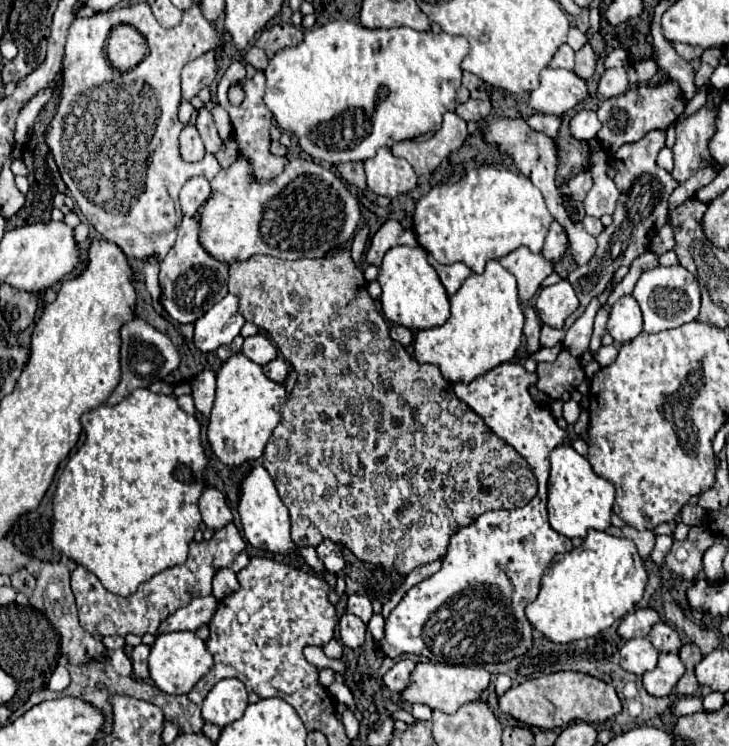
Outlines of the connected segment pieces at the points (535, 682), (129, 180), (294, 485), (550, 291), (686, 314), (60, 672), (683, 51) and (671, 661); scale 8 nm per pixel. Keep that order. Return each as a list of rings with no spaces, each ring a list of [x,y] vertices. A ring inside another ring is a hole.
[[[579,671],[549,673],[511,687],[503,697],[499,697],[499,707],[505,715],[511,715],[519,723],[539,729],[561,729],[573,721],[601,725],[621,713],[617,691],[609,683],[603,683],[601,679],[583,675]]]
[[[147,3],[113,7],[109,11],[95,13],[93,17],[77,17],[69,27],[63,59],[61,101],[57,115],[51,121],[47,145],[85,219],[101,233],[103,239],[119,245],[131,259],[145,259],[149,255],[159,255],[159,259],[163,259],[177,237],[177,211],[169,191],[179,191],[193,175],[203,175],[211,181],[221,169],[211,153],[207,153],[201,163],[185,163],[181,159],[179,133],[185,125],[177,117],[181,103],[181,69],[203,53],[217,49],[219,41],[215,23],[205,19],[199,7],[183,11],[181,23],[171,29],[157,23]]]
[[[341,247],[331,255],[325,255],[323,259],[283,261],[271,255],[253,255],[247,261],[237,261],[229,265],[229,293],[239,299],[239,313],[245,317],[245,321],[265,331],[271,337],[271,341],[277,345],[283,359],[289,361],[293,369],[299,373],[297,383],[287,403],[283,405],[283,411],[281,411],[283,419],[273,429],[273,435],[261,457],[261,465],[273,477],[281,501],[291,513],[291,537],[299,549],[303,545],[315,547],[321,539],[329,539],[333,543],[345,545],[357,559],[365,563],[383,565],[401,575],[409,575],[419,565],[441,559],[447,551],[447,543],[451,535],[455,535],[455,531],[459,531],[461,527],[467,527],[469,523],[473,523],[479,515],[493,509],[523,507],[537,495],[537,479],[533,471],[529,471],[527,461],[511,445],[503,443],[503,439],[491,433],[491,429],[483,423],[483,419],[451,391],[451,383],[441,377],[435,365],[421,367],[405,351],[401,343],[395,343],[389,337],[389,323],[381,317],[381,313],[375,307],[375,301],[367,295],[367,281],[359,265],[353,263],[349,247]]]
[[[561,279],[557,285],[541,289],[537,301],[535,301],[535,311],[539,319],[545,325],[561,329],[565,319],[579,307],[579,299],[575,297],[573,287],[569,281]]]
[[[659,265],[655,269],[645,271],[639,277],[632,295],[637,299],[643,311],[643,331],[645,333],[659,333],[665,329],[673,329],[683,323],[695,321],[699,315],[701,291],[699,291],[697,279],[681,265],[671,265],[671,267]]]
[[[61,663],[61,665],[53,671],[53,675],[51,675],[49,683],[47,683],[47,689],[49,689],[49,691],[65,691],[67,685],[69,685],[69,671],[67,671],[67,667]]]
[[[673,43],[675,51],[679,57],[687,59],[687,61],[693,61],[693,59],[701,59],[703,55],[703,49],[701,47],[693,47],[693,45],[685,45],[685,43]]]
[[[661,653],[657,667],[643,675],[643,687],[653,697],[665,697],[675,689],[683,673],[685,665],[677,657],[677,653]]]

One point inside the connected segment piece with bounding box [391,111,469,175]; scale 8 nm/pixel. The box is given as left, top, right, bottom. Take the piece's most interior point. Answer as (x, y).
(425, 155)

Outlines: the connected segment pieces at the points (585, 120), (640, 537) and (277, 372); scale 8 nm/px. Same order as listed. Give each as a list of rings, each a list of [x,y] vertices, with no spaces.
[[[581,109],[569,121],[569,131],[571,131],[571,135],[575,139],[589,141],[589,139],[593,139],[597,135],[599,129],[601,129],[601,123],[597,119],[597,113],[591,111],[591,109]]]
[[[623,525],[621,528],[610,526],[606,532],[615,537],[622,537],[623,535],[623,537],[627,537],[627,539],[631,539],[631,541],[637,545],[639,555],[641,555],[643,561],[645,561],[645,559],[651,555],[651,551],[653,551],[653,545],[655,545],[655,535],[653,535],[653,531],[637,531],[637,529],[633,529],[633,527],[629,527],[629,525]]]
[[[277,357],[277,359],[273,359],[271,363],[263,365],[263,373],[265,373],[271,381],[275,381],[275,383],[283,383],[285,377],[287,377],[287,373],[289,373],[289,369],[287,369],[287,363],[285,363],[281,357]]]

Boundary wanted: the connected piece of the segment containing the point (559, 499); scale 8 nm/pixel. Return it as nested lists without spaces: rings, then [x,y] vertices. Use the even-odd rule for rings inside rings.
[[[559,445],[551,451],[551,477],[549,477],[549,523],[551,527],[573,539],[587,537],[589,529],[605,531],[611,525],[611,507],[615,499],[615,487],[607,479],[595,475],[589,461],[579,455],[571,445]]]

